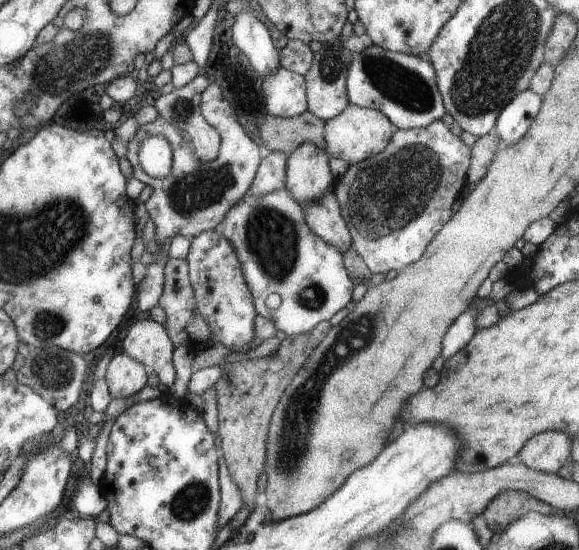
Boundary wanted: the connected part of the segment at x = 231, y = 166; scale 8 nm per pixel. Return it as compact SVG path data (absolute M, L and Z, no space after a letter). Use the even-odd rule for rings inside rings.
M214 83L209 85L202 91L202 116L204 120L219 134L219 151L218 154L210 162L200 162L193 153L193 145L190 144L190 139L184 131L174 126L173 118L160 118L156 117L152 122L138 126L136 132L133 134L132 140L127 142L125 157L130 161L133 168L133 176L145 185L152 188L152 194L143 202L146 212L150 220L155 224L156 244L162 241L170 242L175 234L181 234L187 237L194 237L195 234L202 233L203 230L213 229L216 224L223 220L226 212L247 192L248 187L255 178L256 169L259 168L260 161L262 160L262 153L260 146L256 141L252 140L242 125L238 122L235 112L232 110L228 101L224 102L220 88ZM151 136L163 136L170 145L172 168L170 174L165 177L151 177L148 176L139 163L137 152L140 143L146 138Z

